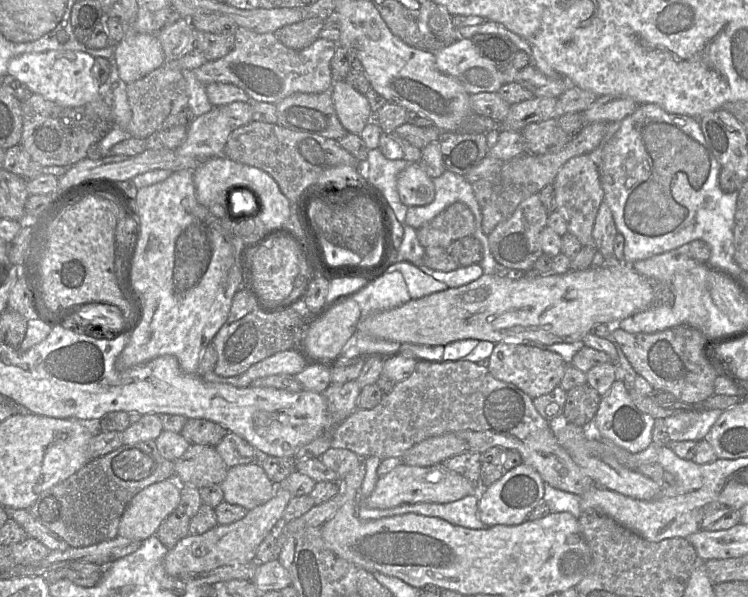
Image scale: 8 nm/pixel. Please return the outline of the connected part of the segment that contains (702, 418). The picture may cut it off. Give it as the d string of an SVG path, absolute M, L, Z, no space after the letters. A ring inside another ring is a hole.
M690 409L664 419L671 441L700 441L705 439L722 410Z

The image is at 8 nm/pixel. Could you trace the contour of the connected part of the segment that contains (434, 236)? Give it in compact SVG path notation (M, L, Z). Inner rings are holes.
M454 202L430 221L416 229L417 239L424 247L447 249L454 241L472 236L475 219L462 202Z

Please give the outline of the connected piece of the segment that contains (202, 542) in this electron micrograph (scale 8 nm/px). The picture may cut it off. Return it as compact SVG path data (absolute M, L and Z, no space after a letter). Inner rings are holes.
M278 485L268 502L249 510L241 520L228 525L218 524L201 535L187 535L166 554L164 567L167 574L175 578L195 577L221 566L246 564L256 560L260 543L281 525L284 510L291 498L291 493Z

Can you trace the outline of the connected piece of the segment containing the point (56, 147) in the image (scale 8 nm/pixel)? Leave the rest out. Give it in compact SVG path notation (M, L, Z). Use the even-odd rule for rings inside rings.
M32 94L22 102L23 126L20 145L29 157L44 166L66 166L87 157L87 150L111 130L114 118L104 98L97 98L78 107L63 106Z

